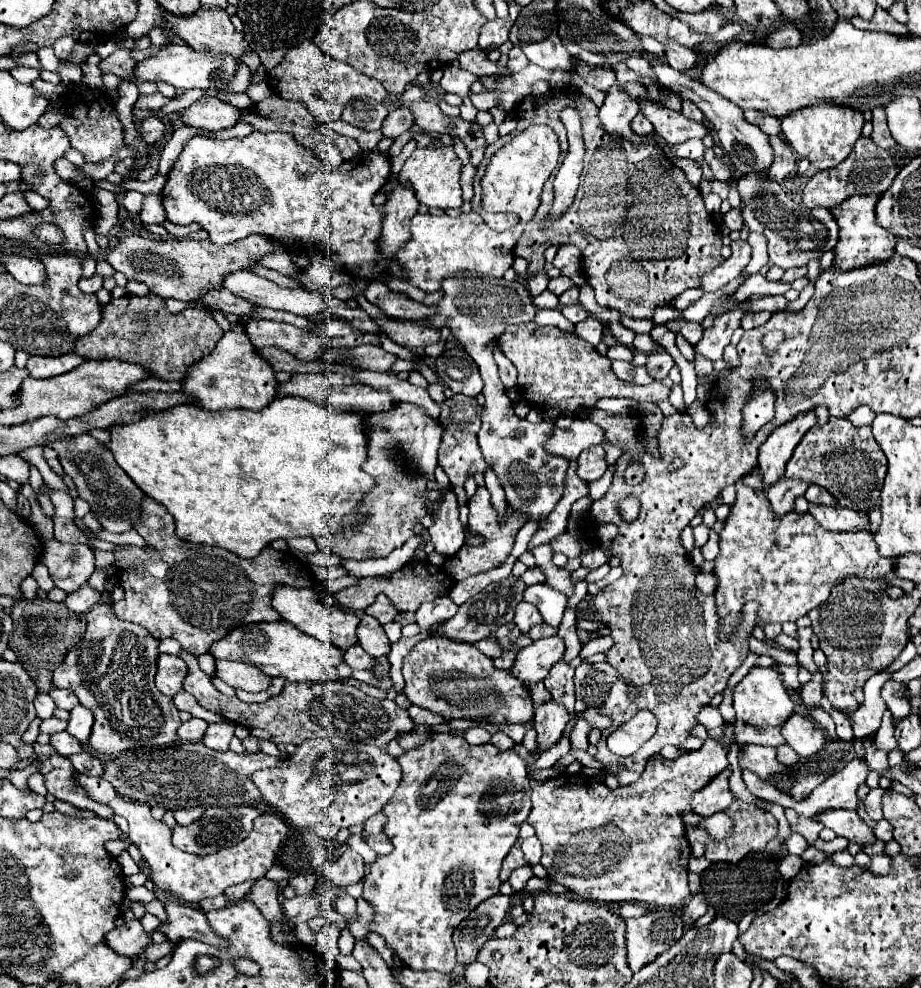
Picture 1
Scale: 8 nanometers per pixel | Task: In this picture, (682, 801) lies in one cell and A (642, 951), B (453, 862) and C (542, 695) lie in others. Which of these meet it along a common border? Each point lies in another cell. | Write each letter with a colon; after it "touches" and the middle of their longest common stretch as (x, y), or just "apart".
A: touches (663, 907)
B: touches (530, 800)
C: apart

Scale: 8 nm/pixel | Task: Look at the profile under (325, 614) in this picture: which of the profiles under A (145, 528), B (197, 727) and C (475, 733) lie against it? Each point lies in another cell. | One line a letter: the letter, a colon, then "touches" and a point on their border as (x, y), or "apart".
A: touches (287, 586)
B: apart
C: apart

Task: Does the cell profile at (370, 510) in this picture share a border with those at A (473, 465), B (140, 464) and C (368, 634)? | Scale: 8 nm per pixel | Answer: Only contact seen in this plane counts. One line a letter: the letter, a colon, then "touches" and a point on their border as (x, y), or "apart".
A: touches (439, 446)
B: touches (362, 498)
C: apart

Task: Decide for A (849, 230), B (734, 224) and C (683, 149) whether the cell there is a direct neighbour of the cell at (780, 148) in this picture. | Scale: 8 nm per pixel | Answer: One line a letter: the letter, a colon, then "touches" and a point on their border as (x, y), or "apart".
A: apart
B: apart
C: apart

